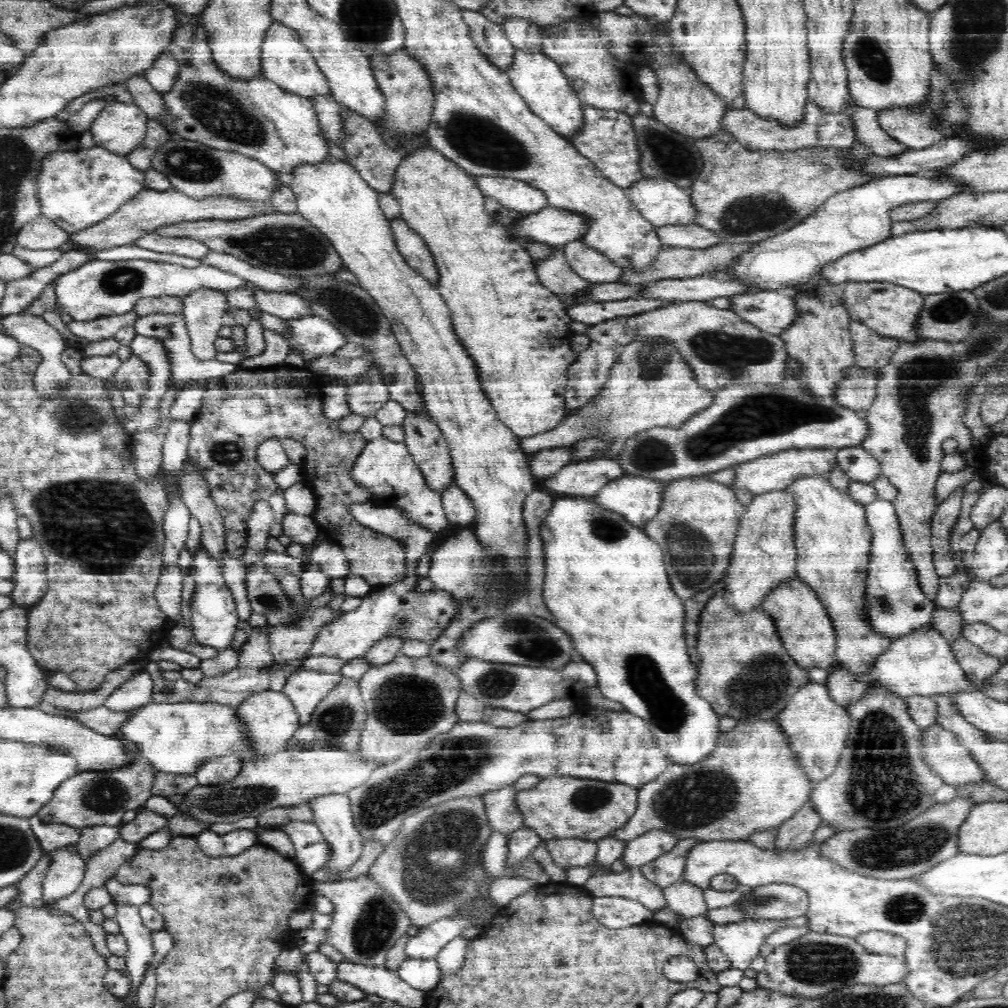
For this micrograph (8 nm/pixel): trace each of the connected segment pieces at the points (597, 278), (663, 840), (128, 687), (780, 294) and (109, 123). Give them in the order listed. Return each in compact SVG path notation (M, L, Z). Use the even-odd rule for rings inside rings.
M582 241L562 245L569 266L576 275L594 283L613 283L621 280L623 270L606 259L604 253L586 246Z
M650 830L638 838L627 841L621 859L625 869L639 868L668 852L680 839L677 834L663 830Z
M146 669L134 673L118 690L106 698L106 708L114 711L138 709L151 702L154 679Z
M768 290L732 296L730 310L760 330L780 335L796 322L798 309L793 297L783 291Z
M105 103L90 128L95 146L126 157L143 144L149 118L136 104Z

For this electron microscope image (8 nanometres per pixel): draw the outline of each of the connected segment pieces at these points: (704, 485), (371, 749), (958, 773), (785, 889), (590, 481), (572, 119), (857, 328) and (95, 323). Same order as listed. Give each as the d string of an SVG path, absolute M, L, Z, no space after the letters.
M701 476L675 479L664 488L658 514L642 529L664 550L664 566L672 590L676 590L682 602L712 588L725 576L744 511L735 491L712 479Z
M398 654L388 664L370 667L358 681L367 712L358 752L364 759L376 760L380 766L397 760L406 752L423 750L436 736L452 730L454 724L459 721L455 706L463 688L458 674L448 670L446 666L440 666L431 655L412 659Z
M932 725L923 730L924 755L928 767L954 786L991 783L984 775L984 768L972 759L970 752L956 739L952 731L944 730L940 725Z
M773 883L744 893L736 907L745 920L788 920L804 916L809 900L804 889Z
M596 457L586 461L570 462L560 472L543 479L544 486L552 492L577 496L595 496L614 479L624 475L615 458Z
M515 49L514 62L505 70L516 92L526 101L529 109L536 116L546 121L552 130L568 140L583 128L583 102L577 97L577 92L569 85L565 74L558 64L544 55L532 54Z
M852 321L849 327L852 338L855 365L865 369L876 369L878 372L888 366L892 354L902 345L902 341L882 338L874 334L864 324Z
M132 310L118 316L90 319L90 322L72 321L67 326L73 335L89 342L97 342L113 338L120 329L133 326L138 317L136 310Z

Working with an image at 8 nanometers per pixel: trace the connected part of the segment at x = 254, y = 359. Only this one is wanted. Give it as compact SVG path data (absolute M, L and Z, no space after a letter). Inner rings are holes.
M265 330L266 345L262 354L249 356L241 360L237 366L239 369L259 370L279 367L285 364L290 352L287 340L272 330Z

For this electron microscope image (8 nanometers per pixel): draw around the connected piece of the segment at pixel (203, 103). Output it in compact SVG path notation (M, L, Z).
M186 18L182 21L172 44L168 46L180 66L172 90L162 93L164 112L160 124L168 125L168 130L176 138L201 142L216 150L228 150L256 159L275 172L292 174L301 163L324 162L328 158L328 145L319 133L318 111L310 99L286 91L285 88L258 74L256 78L232 78L218 67L208 46L207 31L197 19Z

